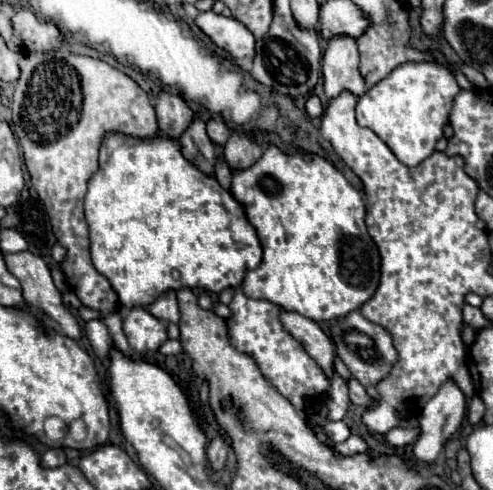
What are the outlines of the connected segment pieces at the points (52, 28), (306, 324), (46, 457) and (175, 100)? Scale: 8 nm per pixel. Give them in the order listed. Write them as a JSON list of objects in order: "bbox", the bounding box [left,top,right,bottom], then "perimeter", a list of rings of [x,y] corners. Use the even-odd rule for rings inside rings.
[{"bbox":[12,7,64,51],"perimeter":[[[24,7],[14,9],[12,23],[16,33],[22,37],[26,51],[56,49],[60,45],[60,39],[64,39],[56,25],[50,25],[50,21],[38,19],[32,11]]]},{"bbox":[280,309,334,377],"perimeter":[[[284,309],[280,313],[280,323],[284,331],[288,331],[330,377],[334,369],[334,343],[320,329],[320,325],[308,317],[302,317],[296,311],[284,311]]]},{"bbox":[42,449,66,467],"perimeter":[[[48,449],[44,455],[42,455],[42,465],[44,467],[60,467],[66,463],[66,455],[62,449]]]},{"bbox":[154,91,194,139],"perimeter":[[[160,91],[156,95],[154,109],[158,119],[158,129],[174,139],[178,139],[184,133],[184,129],[190,125],[194,117],[194,113],[180,95],[170,95],[166,91]]]}]

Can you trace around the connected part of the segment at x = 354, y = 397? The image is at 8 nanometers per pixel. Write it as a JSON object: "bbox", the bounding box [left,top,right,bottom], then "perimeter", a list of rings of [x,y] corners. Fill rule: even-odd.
{"bbox":[346,377,370,407],"perimeter":[[[350,377],[346,381],[346,385],[348,385],[348,391],[350,391],[350,401],[354,405],[358,405],[358,407],[368,407],[370,405],[370,397],[366,395],[366,389],[358,383],[358,379]]]}

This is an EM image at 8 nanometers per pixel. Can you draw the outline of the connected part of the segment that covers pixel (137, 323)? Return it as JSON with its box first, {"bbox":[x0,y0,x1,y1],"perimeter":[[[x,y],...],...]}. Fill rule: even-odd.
{"bbox":[124,307,166,353],"perimeter":[[[132,307],[124,315],[124,333],[136,353],[156,351],[166,339],[166,325],[144,307]]]}

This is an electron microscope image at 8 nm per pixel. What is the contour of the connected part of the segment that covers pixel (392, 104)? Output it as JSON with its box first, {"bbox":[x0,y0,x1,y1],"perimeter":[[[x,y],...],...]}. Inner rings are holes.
{"bbox":[356,63,458,167],"perimeter":[[[402,63],[358,99],[356,119],[358,125],[372,129],[404,165],[416,167],[434,153],[438,139],[444,135],[442,129],[450,121],[450,109],[458,89],[450,69],[440,63]]]}

